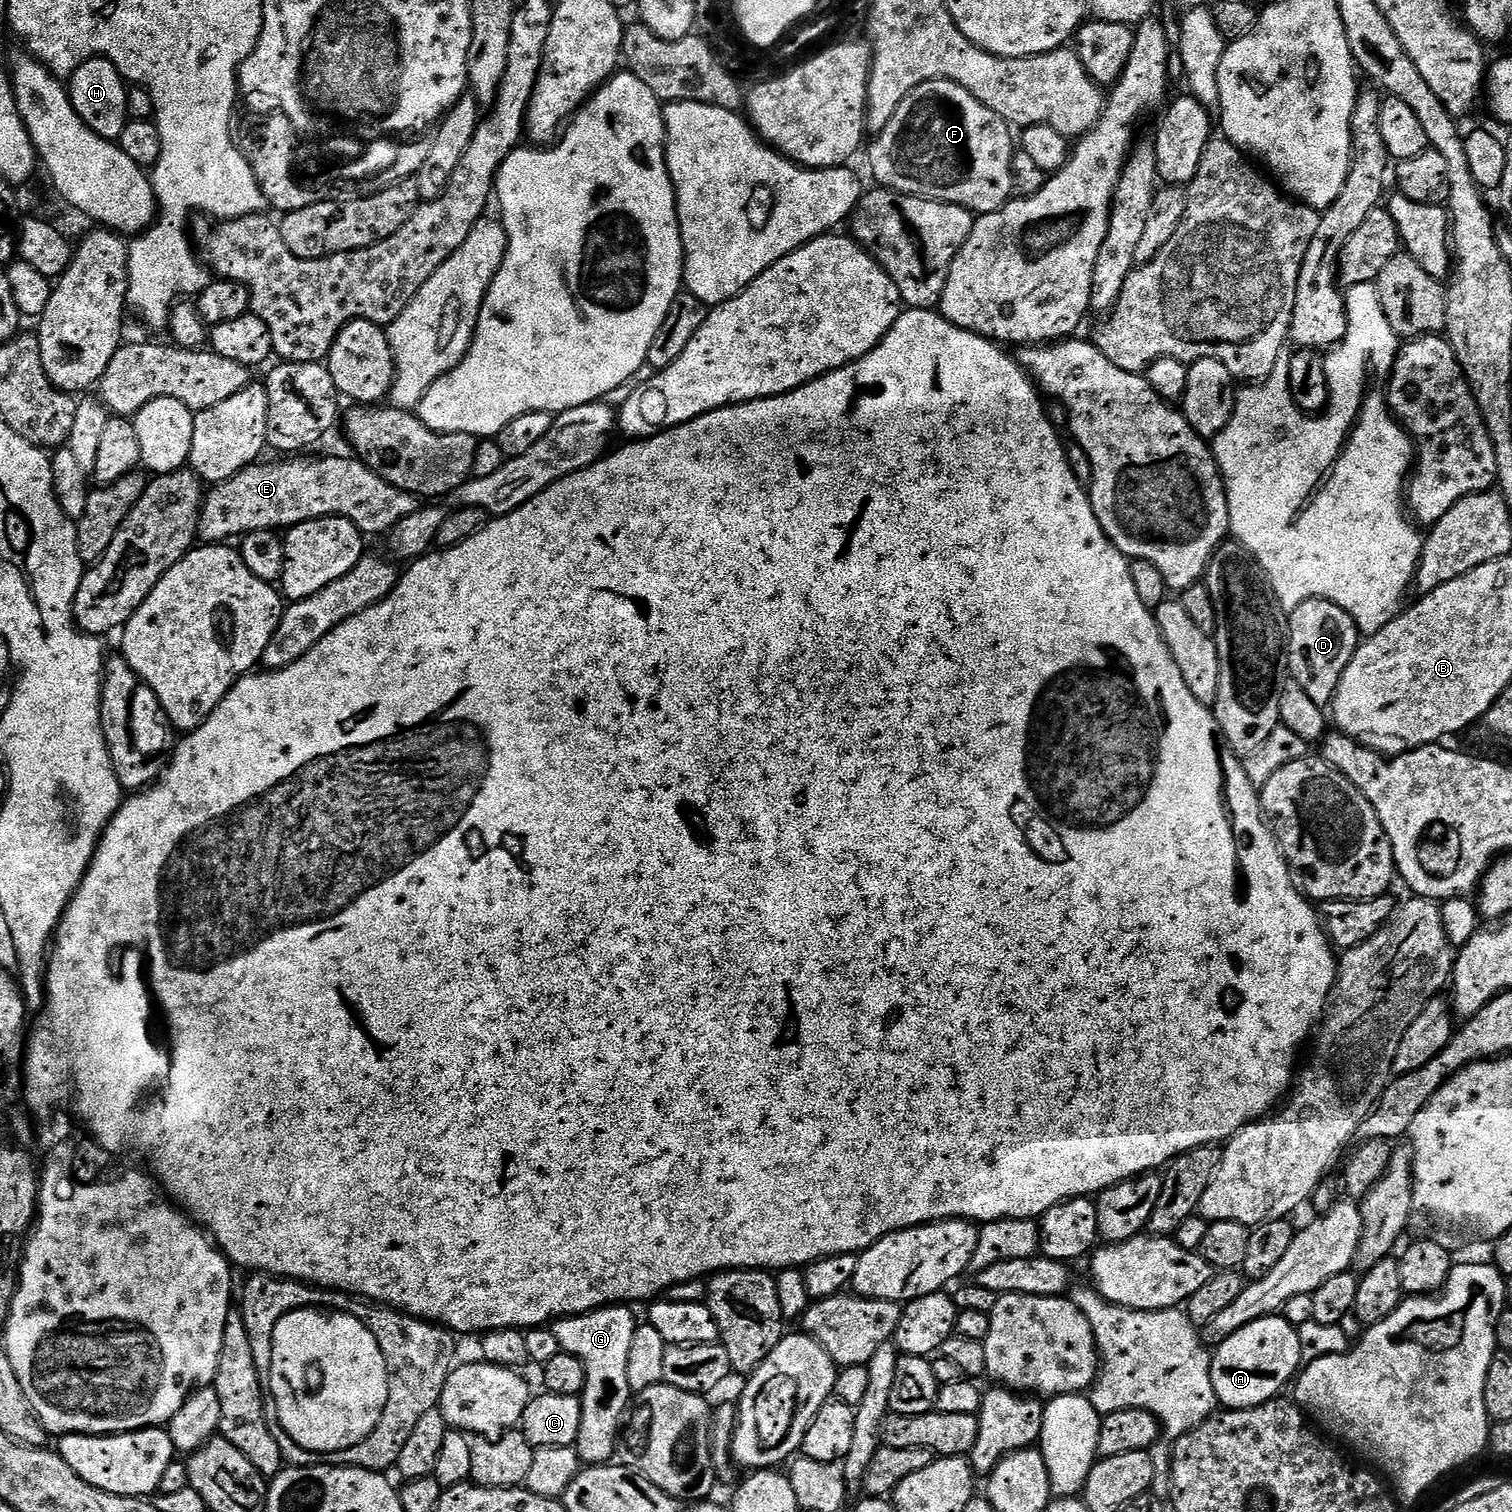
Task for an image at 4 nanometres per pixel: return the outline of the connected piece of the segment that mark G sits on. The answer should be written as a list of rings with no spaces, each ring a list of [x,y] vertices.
[[[631,1307],[596,1308],[580,1316],[559,1317],[550,1324],[561,1349],[574,1354],[574,1358],[586,1366],[586,1386],[579,1395],[582,1402],[582,1426],[578,1426],[578,1438],[574,1445],[584,1466],[606,1464],[615,1457],[612,1455],[616,1452],[616,1444],[618,1448],[622,1425],[634,1400],[626,1369],[630,1359],[630,1341],[634,1339],[638,1319],[628,1308]]]

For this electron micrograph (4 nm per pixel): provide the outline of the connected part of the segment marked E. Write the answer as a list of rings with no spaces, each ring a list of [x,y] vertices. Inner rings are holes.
[[[324,456],[321,460],[280,458],[277,464],[257,462],[234,474],[234,478],[211,485],[200,508],[199,539],[209,544],[232,542],[254,530],[287,530],[323,516],[346,518],[365,537],[372,538],[379,532],[391,532],[406,514],[414,514],[417,497],[390,486],[360,459],[348,456]]]

